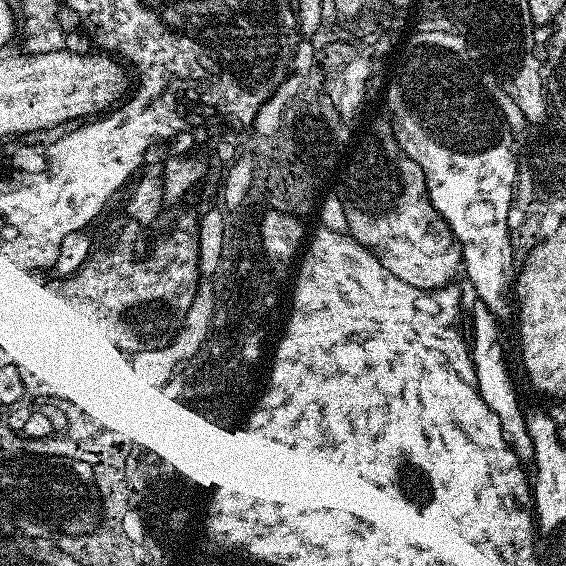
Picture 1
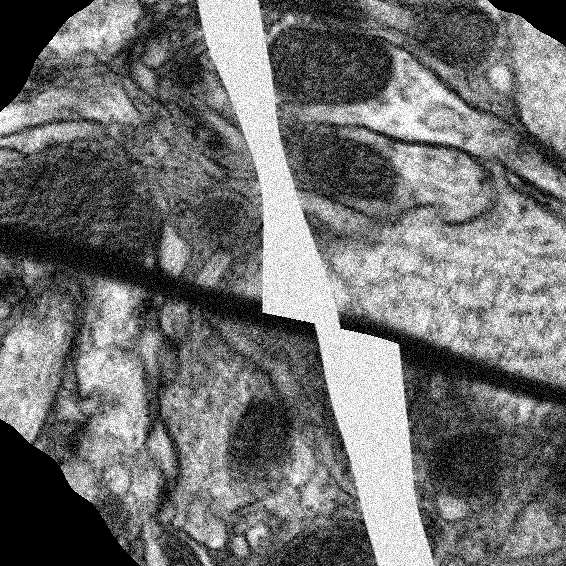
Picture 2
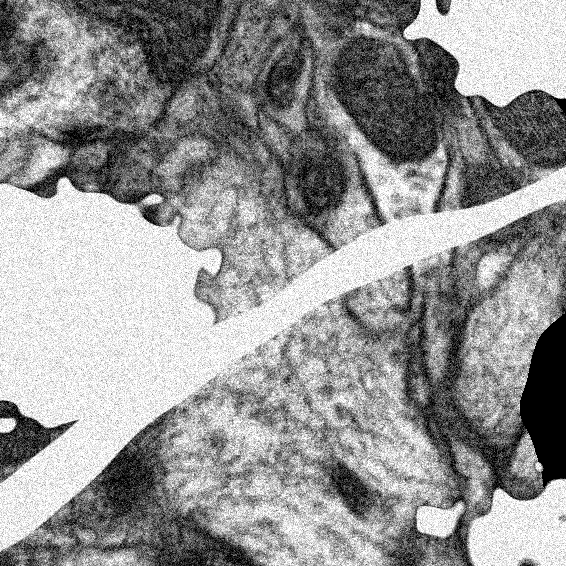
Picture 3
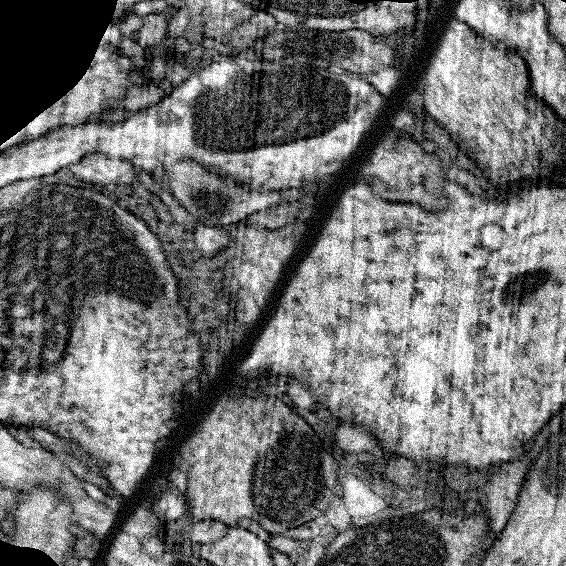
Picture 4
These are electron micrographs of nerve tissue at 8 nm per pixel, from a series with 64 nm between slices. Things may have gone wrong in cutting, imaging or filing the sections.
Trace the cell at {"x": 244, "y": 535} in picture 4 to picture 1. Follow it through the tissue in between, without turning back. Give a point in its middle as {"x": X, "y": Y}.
{"x": 9, "y": 386}

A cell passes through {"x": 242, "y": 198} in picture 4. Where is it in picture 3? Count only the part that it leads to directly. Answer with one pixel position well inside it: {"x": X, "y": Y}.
{"x": 285, "y": 86}

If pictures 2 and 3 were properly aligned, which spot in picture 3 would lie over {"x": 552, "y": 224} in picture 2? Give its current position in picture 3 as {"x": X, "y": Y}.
{"x": 401, "y": 388}

